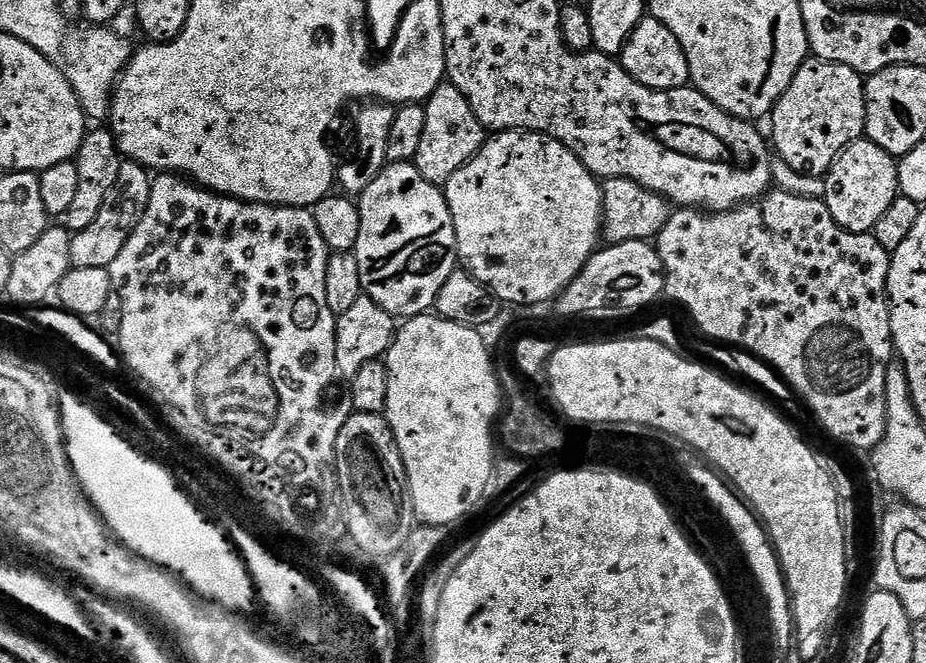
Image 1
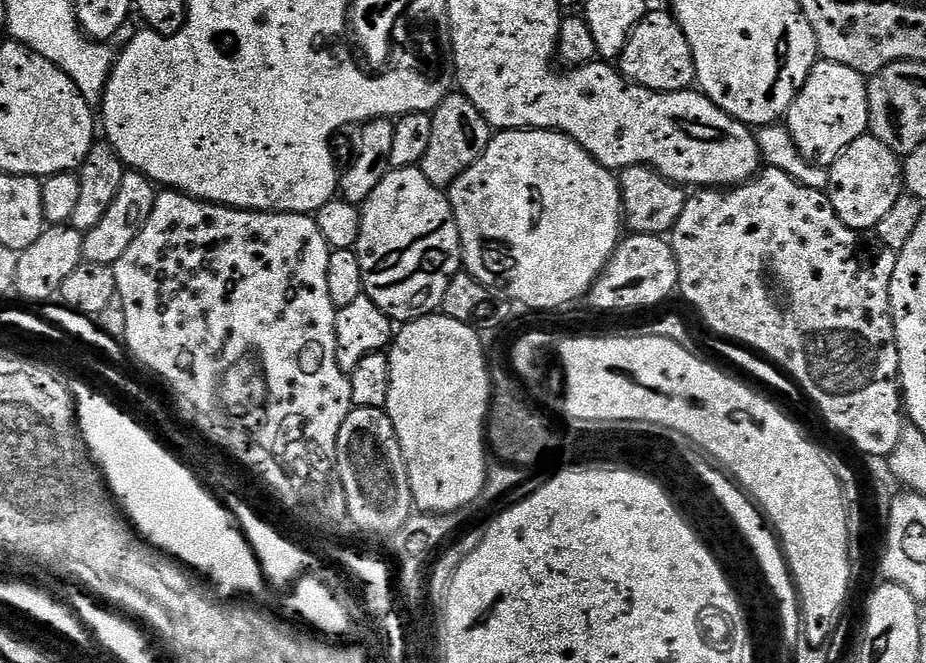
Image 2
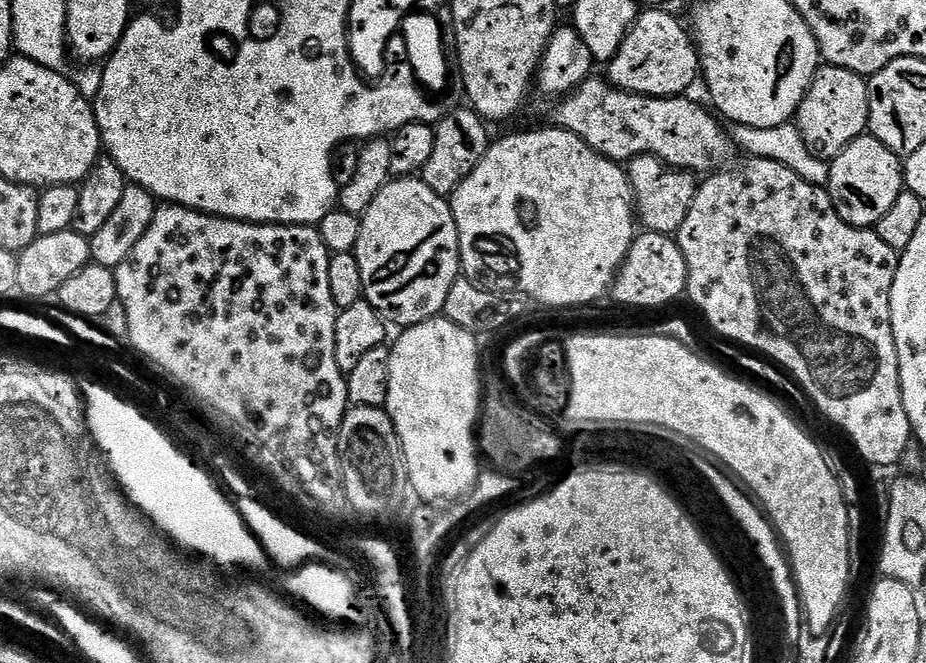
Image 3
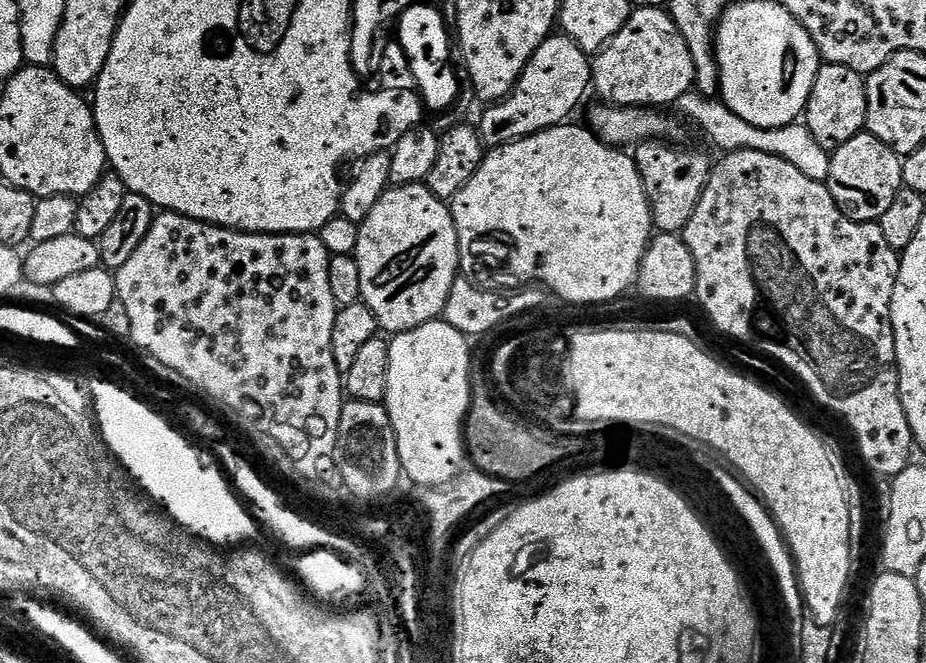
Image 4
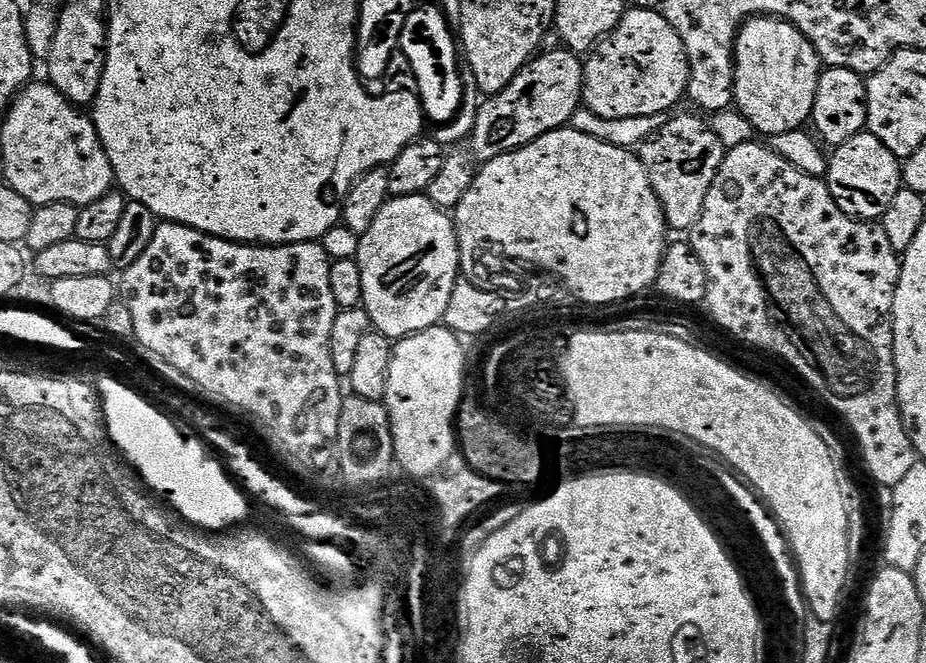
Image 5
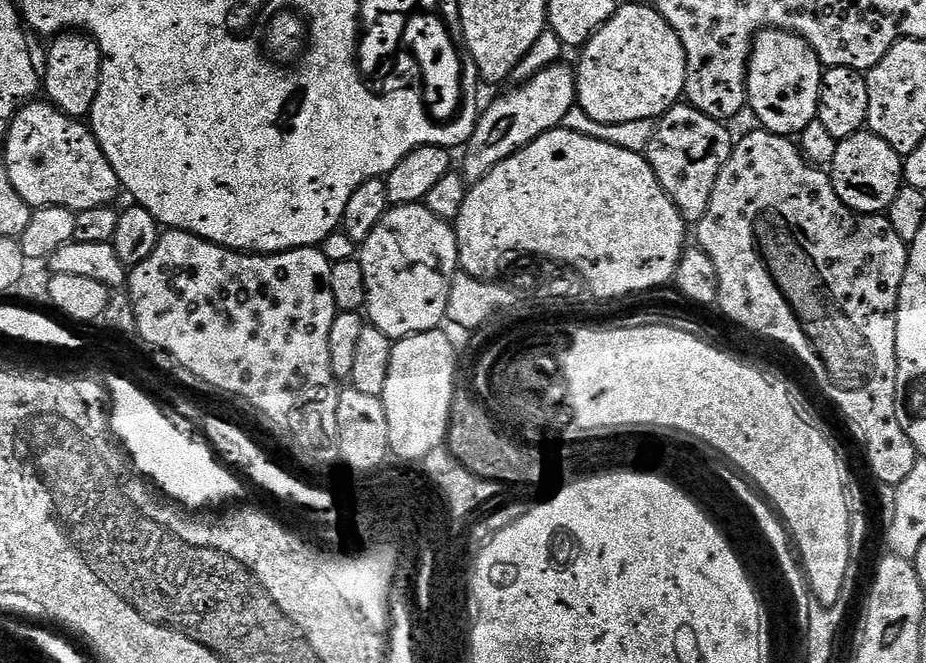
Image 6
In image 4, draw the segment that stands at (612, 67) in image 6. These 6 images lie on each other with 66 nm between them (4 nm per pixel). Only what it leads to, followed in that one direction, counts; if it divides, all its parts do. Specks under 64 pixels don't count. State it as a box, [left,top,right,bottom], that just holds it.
[592,8,696,108]

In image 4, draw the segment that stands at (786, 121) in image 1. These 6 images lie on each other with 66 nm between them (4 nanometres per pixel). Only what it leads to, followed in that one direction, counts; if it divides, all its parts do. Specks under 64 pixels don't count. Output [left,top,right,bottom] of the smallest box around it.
[803,63,868,150]

